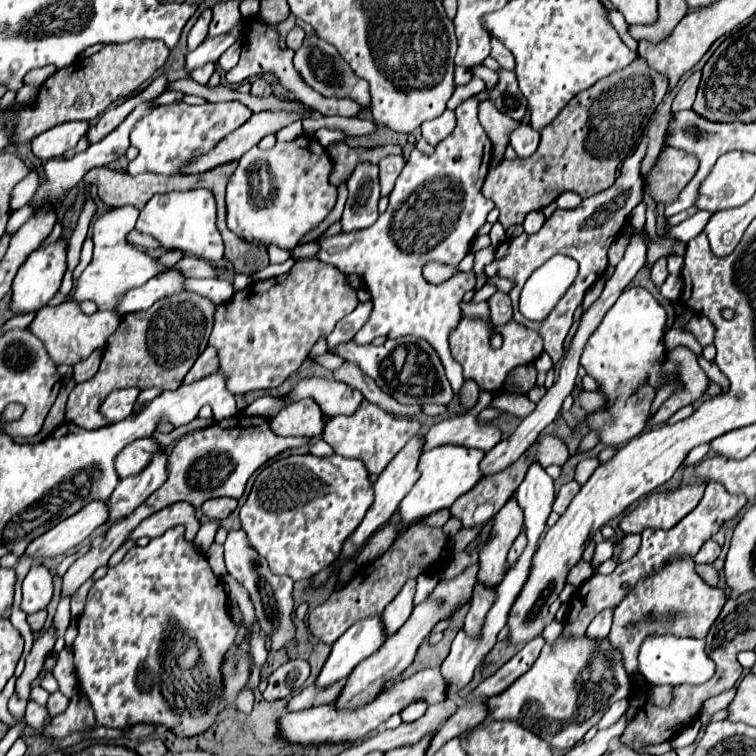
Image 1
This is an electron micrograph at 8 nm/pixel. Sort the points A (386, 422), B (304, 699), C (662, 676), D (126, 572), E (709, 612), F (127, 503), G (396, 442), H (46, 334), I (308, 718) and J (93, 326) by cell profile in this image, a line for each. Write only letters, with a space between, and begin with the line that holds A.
A G
B
C
D
E
F
H J
I

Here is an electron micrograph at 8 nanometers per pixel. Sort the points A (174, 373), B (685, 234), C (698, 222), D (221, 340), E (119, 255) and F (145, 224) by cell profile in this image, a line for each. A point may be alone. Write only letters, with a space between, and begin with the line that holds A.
A
B C
D
E
F

